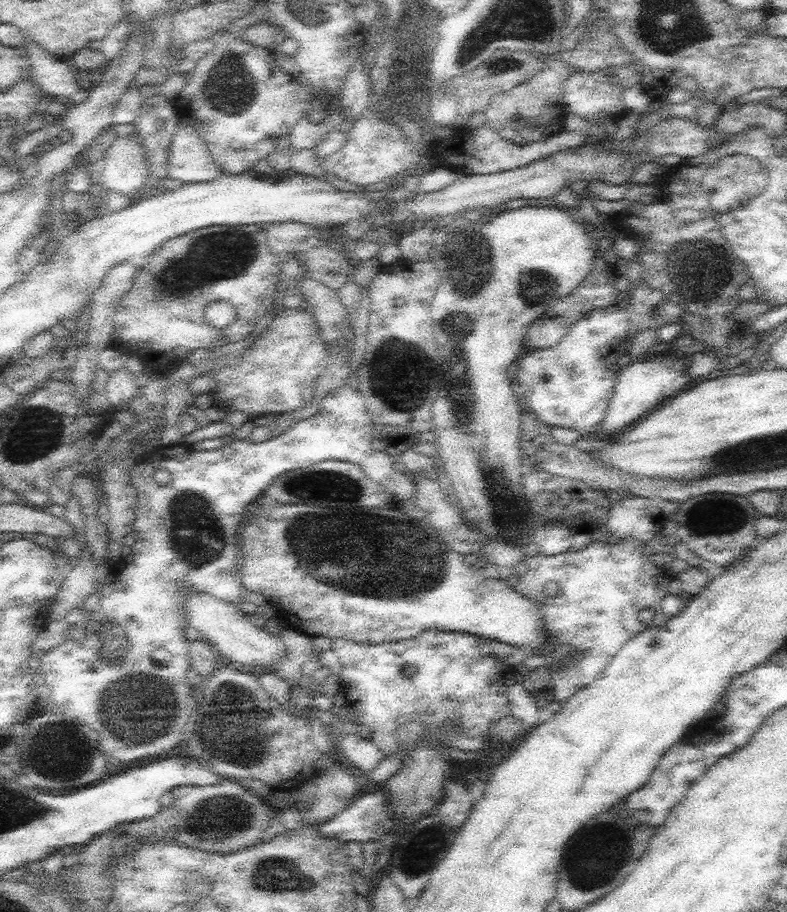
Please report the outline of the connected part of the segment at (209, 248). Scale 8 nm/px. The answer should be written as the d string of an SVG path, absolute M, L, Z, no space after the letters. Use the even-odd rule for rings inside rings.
M211 226L187 232L175 240L161 244L157 252L141 264L139 272L133 276L131 290L121 296L115 310L115 336L111 340L111 350L121 350L127 356L137 356L151 374L175 372L195 350L215 350L227 344L245 340L255 330L261 316L271 310L275 290L283 270L283 258L267 250L265 228L259 226ZM211 302L229 302L237 314L227 328L215 328L205 322L205 310Z

